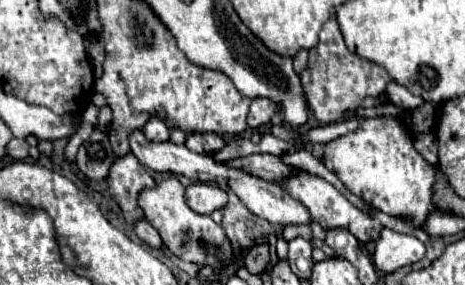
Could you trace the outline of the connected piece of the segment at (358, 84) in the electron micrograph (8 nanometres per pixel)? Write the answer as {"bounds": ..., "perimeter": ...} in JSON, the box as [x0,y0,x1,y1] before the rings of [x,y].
{"bounds":[301,18,389,124],"perimeter":[[[335,18],[325,22],[319,34],[319,44],[309,50],[309,64],[301,72],[301,84],[307,94],[309,106],[321,124],[333,124],[341,120],[345,112],[355,112],[365,96],[379,96],[385,90],[387,82],[389,74],[385,72],[385,68],[347,50]]]}

